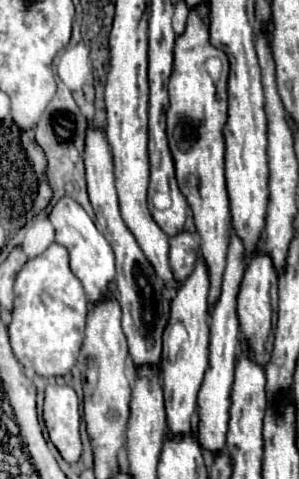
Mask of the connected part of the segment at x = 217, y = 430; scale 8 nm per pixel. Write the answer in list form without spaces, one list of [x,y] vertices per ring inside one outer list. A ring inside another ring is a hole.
[[[233,231],[229,239],[229,249],[227,249],[227,267],[223,273],[223,283],[221,283],[221,295],[213,305],[211,317],[209,317],[209,329],[211,329],[211,339],[209,339],[209,367],[205,371],[205,379],[199,391],[199,441],[203,441],[203,449],[209,449],[217,453],[219,449],[225,449],[225,433],[227,433],[227,413],[229,413],[229,393],[233,385],[233,367],[239,351],[239,319],[237,319],[237,293],[241,287],[241,279],[245,273],[245,243],[243,239]]]

